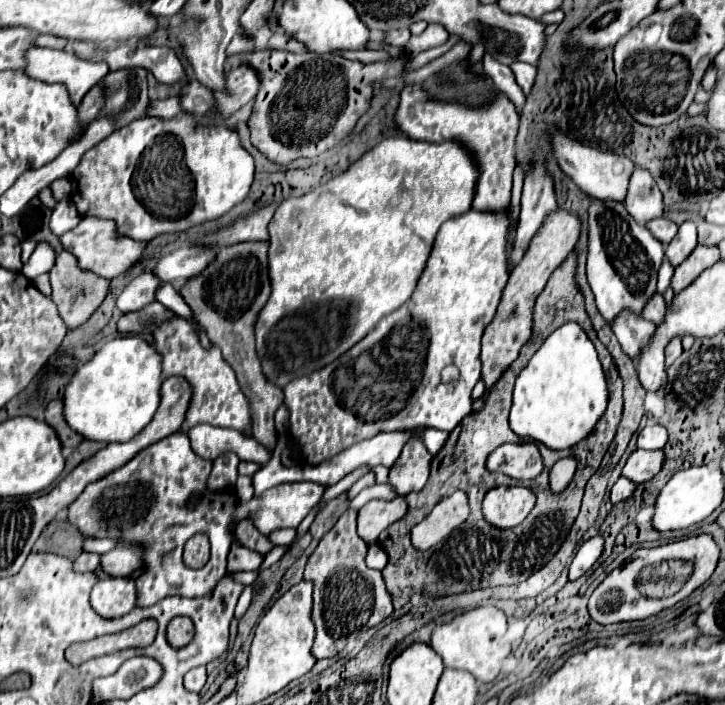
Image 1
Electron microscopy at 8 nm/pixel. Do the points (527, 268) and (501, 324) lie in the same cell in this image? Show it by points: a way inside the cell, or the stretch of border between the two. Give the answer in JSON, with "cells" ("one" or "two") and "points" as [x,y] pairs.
{"cells":"one","points":[[508,299]]}

